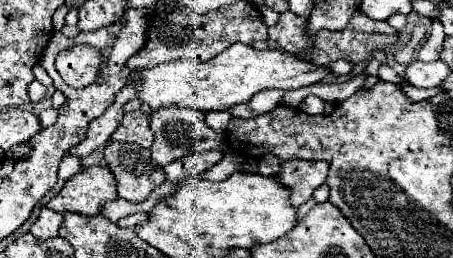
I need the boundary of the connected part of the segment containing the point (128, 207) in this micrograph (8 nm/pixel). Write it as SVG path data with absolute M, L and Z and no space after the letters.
M117 197L117 199L113 199L113 201L107 201L107 203L105 203L103 215L105 215L107 219L111 219L111 221L117 221L117 219L127 217L127 215L131 215L131 213L139 213L139 211L141 211L141 207L143 207L145 203L147 203L147 199L145 199L143 203L135 203L135 205L131 205L131 201Z

